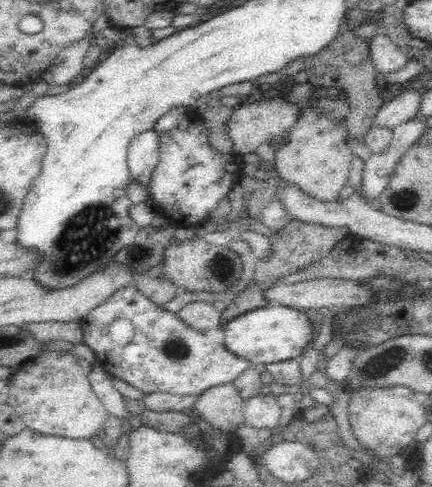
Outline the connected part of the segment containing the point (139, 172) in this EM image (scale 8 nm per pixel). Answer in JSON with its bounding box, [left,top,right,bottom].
[127,129,162,187]

